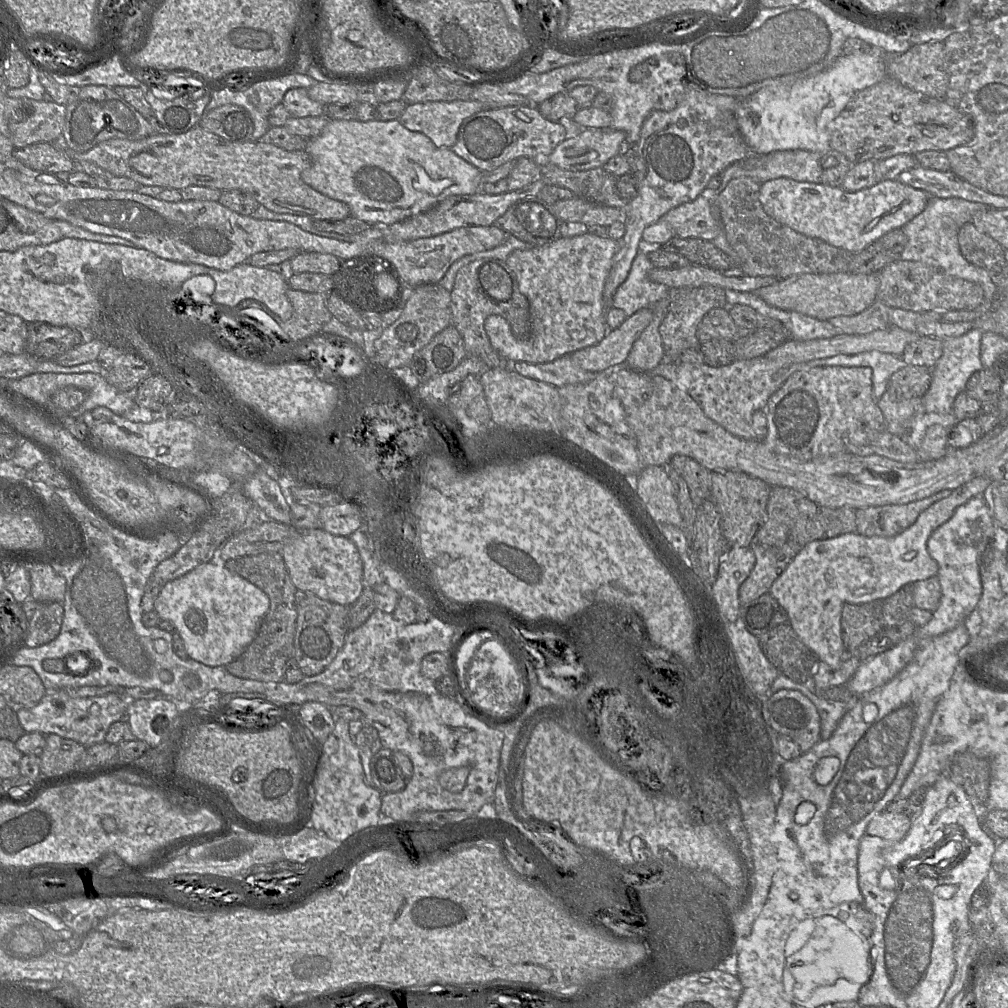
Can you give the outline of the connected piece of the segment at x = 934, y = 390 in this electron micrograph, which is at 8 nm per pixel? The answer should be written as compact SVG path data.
M973 328L962 336L942 339L943 353L931 368L930 386L922 397L922 406L925 412L951 415L956 396L965 390L968 379L972 374L983 369L980 354L982 333L981 329Z

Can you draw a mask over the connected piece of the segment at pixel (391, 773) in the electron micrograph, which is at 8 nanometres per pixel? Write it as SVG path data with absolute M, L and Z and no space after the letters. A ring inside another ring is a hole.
M387 748L379 750L370 762L374 783L383 793L402 791L409 779L402 773L393 751Z

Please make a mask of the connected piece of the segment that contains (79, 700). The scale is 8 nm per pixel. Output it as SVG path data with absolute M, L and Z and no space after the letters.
M65 690L46 691L44 697L32 707L16 712L26 733L57 734L89 747L103 742L110 725L126 717L128 700L121 694L108 693L94 697L70 697Z

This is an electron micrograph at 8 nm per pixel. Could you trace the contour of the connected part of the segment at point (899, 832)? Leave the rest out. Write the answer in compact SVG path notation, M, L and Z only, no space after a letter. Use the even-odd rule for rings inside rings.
M882 811L871 819L866 834L886 841L900 842L908 833L912 820L903 813Z

